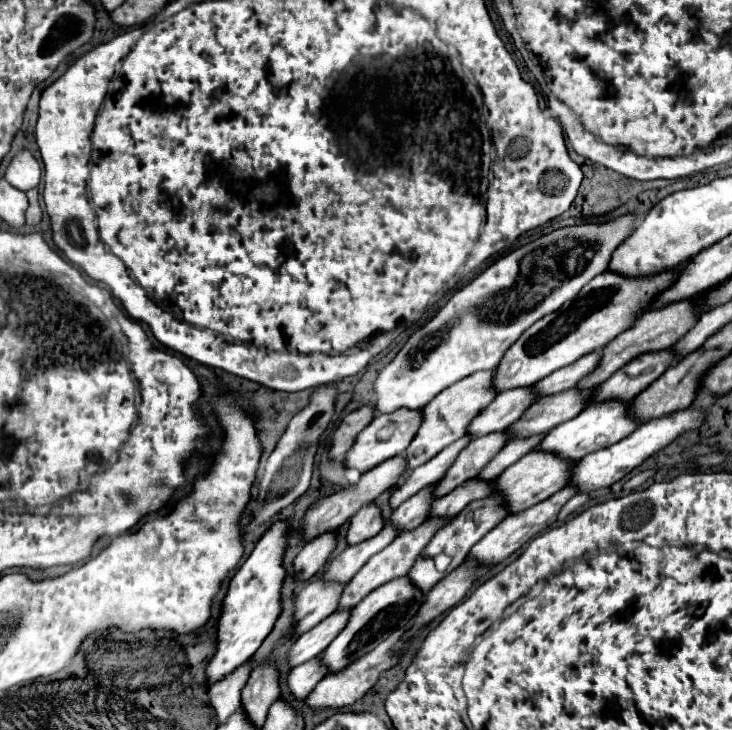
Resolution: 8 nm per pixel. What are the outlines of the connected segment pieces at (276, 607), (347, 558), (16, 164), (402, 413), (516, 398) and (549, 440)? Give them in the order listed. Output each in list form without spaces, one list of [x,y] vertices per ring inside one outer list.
[[[275,522],[257,542],[255,550],[245,560],[245,564],[231,578],[229,590],[223,598],[221,616],[217,620],[217,648],[205,668],[207,686],[219,682],[227,674],[235,672],[235,668],[245,664],[255,654],[255,650],[261,646],[261,642],[267,638],[267,634],[271,632],[281,612],[279,592],[281,592],[283,578],[285,578],[281,560],[285,552],[287,532],[289,532],[289,526],[285,522]]]
[[[389,524],[371,540],[365,540],[357,546],[345,548],[339,556],[331,558],[327,570],[321,574],[321,578],[325,582],[339,582],[339,584],[347,584],[347,580],[351,580],[351,576],[355,576],[355,572],[359,572],[359,568],[377,552],[381,552],[385,546],[389,546],[395,540],[395,528],[391,528]]]
[[[23,148],[23,150],[19,150],[11,158],[11,164],[7,166],[5,178],[15,188],[27,192],[27,190],[31,190],[31,188],[35,188],[39,184],[39,180],[41,180],[41,166],[33,158],[33,154],[27,148]]]
[[[405,408],[399,410],[399,412],[375,416],[371,420],[371,424],[357,434],[351,450],[347,452],[347,456],[343,460],[343,466],[345,468],[355,468],[355,470],[359,470],[363,474],[363,472],[369,472],[375,466],[379,466],[381,462],[385,462],[385,460],[389,460],[393,456],[403,454],[407,444],[413,440],[415,430],[419,428],[419,422],[421,422],[419,410],[405,410]]]
[[[515,388],[507,390],[495,396],[495,400],[471,420],[467,434],[471,438],[479,438],[491,432],[503,432],[513,420],[519,420],[519,416],[533,404],[533,392],[531,388]]]
[[[609,400],[609,402],[601,402],[601,404],[591,404],[591,408],[587,406],[579,416],[575,416],[573,420],[559,424],[559,428],[553,428],[549,434],[545,434],[541,438],[541,442],[535,446],[537,452],[551,452],[555,456],[561,456],[563,460],[571,460],[577,462],[583,456],[607,448],[611,444],[615,444],[617,440],[623,440],[625,436],[629,436],[641,422],[635,420],[633,416],[627,414],[629,404],[623,404],[621,400]]]

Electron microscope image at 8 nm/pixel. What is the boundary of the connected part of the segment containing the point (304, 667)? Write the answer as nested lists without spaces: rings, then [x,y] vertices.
[[[313,658],[313,660],[293,668],[287,676],[287,684],[289,684],[295,700],[305,700],[311,694],[311,690],[315,688],[315,684],[319,680],[323,680],[325,672],[327,670],[325,670],[325,666],[321,664],[319,658]]]

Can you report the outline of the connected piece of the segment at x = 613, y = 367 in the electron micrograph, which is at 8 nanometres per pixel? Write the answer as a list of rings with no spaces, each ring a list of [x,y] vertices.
[[[681,300],[681,302],[673,302],[667,308],[661,308],[657,312],[647,312],[643,316],[639,316],[639,320],[635,320],[635,324],[631,324],[631,328],[627,328],[625,332],[621,332],[619,336],[615,336],[615,340],[611,340],[603,350],[601,350],[601,360],[595,366],[595,372],[591,372],[591,376],[585,376],[577,388],[595,388],[599,384],[603,384],[603,380],[611,378],[619,368],[623,368],[625,364],[629,364],[629,360],[635,360],[641,354],[647,352],[659,352],[659,350],[667,350],[671,344],[675,344],[679,340],[679,336],[683,336],[683,332],[687,332],[695,322],[697,322],[697,314],[695,314],[695,300]]]

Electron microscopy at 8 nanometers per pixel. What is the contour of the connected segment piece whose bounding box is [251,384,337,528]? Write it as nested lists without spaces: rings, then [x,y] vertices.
[[[331,384],[319,386],[315,390],[315,394],[311,396],[309,404],[291,418],[285,434],[279,438],[271,456],[267,458],[263,474],[257,482],[259,492],[251,500],[251,516],[253,516],[251,524],[253,524],[253,528],[269,522],[277,512],[281,512],[285,506],[293,504],[309,488],[309,480],[311,480],[311,472],[313,472],[313,458],[315,458],[315,452],[319,446],[319,438],[331,422],[335,396],[337,396],[337,392]]]

